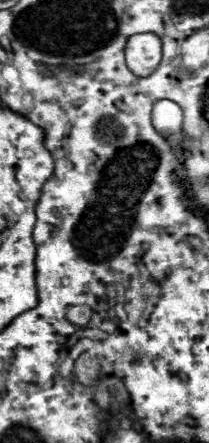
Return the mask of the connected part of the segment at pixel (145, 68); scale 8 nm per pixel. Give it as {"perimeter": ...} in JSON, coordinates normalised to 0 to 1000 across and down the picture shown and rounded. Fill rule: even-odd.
{"perimeter":[[[737,74],[641,79],[603,97],[603,147],[651,174],[708,174],[766,142],[775,102]]]}

